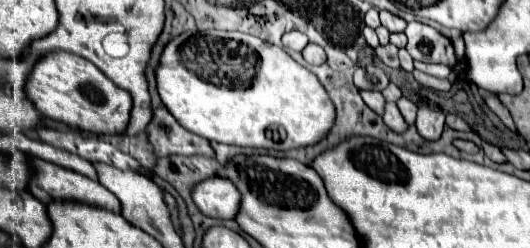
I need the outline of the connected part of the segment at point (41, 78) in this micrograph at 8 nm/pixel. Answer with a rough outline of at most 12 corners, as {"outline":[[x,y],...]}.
{"outline":[[70,52],[40,58],[26,94],[46,118],[124,134],[130,92]]}

